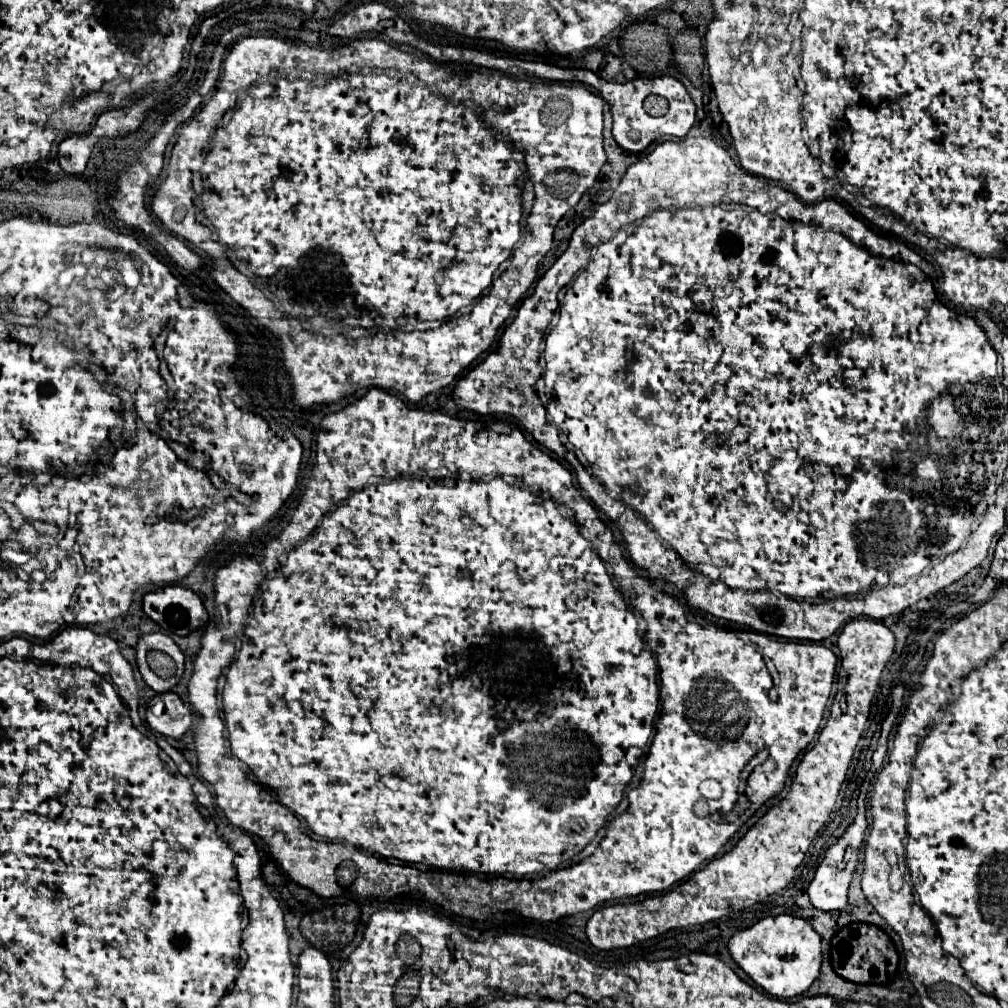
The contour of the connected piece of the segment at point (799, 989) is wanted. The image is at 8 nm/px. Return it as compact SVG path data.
M768 916L756 922L754 926L736 932L728 940L728 952L734 962L770 996L776 998L794 998L810 988L810 984L820 974L822 962L822 944L820 936L812 930L812 926L796 916Z

